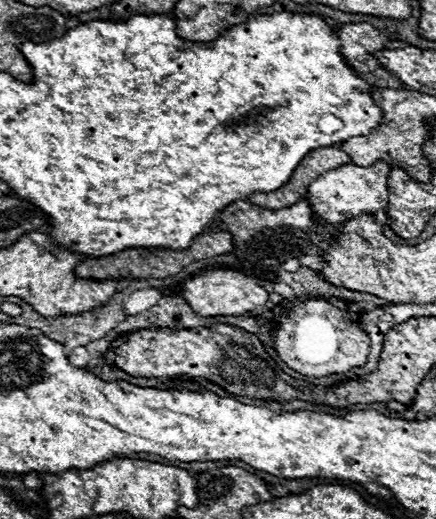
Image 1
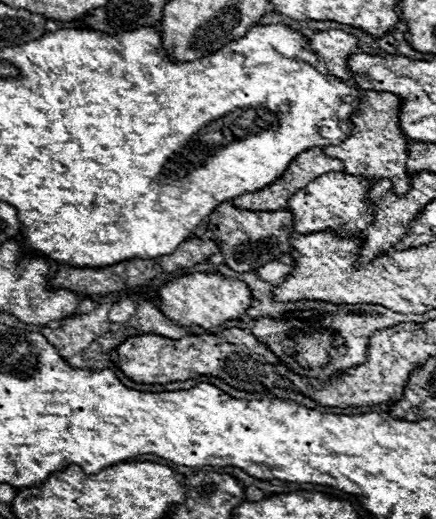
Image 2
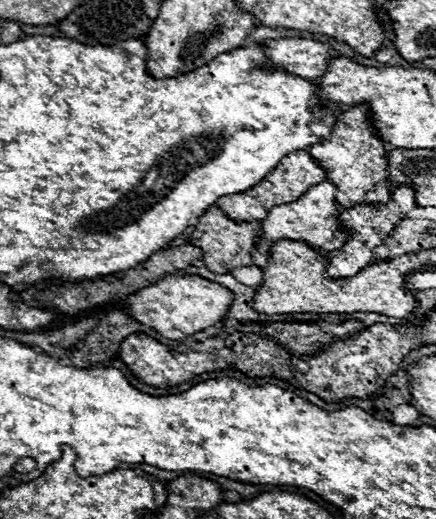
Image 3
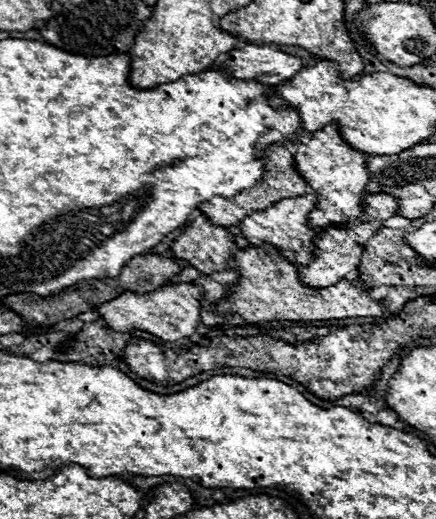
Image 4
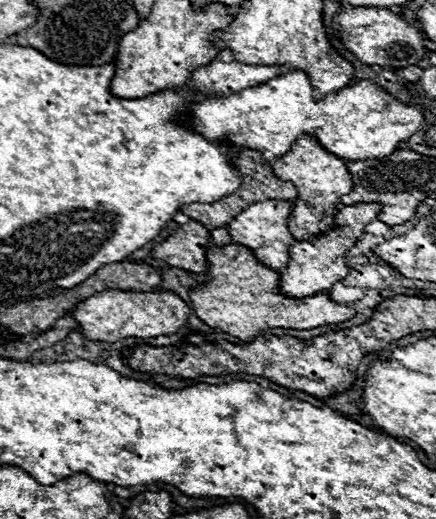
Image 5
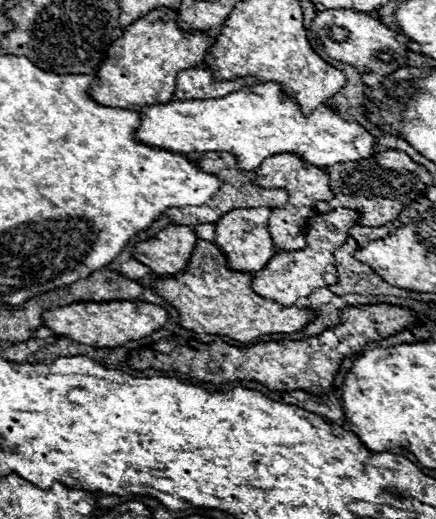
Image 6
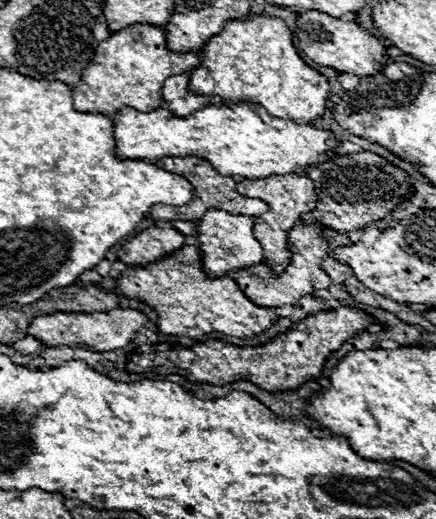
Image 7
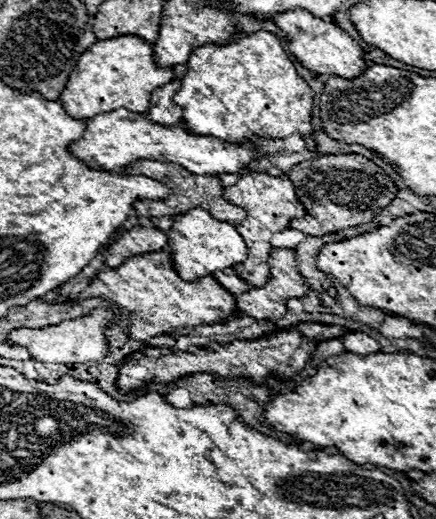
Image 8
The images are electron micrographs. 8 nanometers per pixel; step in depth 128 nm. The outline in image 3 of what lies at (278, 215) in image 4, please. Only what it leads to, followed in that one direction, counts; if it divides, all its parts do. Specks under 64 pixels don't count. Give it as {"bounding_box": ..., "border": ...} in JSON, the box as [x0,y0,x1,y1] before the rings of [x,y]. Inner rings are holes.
{"bounding_box":[262,182,350,252],"border":[[[330,182],[316,184],[306,192],[306,196],[294,200],[294,204],[282,204],[278,208],[272,208],[266,220],[262,222],[262,238],[266,240],[294,240],[294,242],[306,242],[314,250],[320,252],[332,252],[338,250],[350,236],[338,230],[338,210],[334,204],[336,188]]]}

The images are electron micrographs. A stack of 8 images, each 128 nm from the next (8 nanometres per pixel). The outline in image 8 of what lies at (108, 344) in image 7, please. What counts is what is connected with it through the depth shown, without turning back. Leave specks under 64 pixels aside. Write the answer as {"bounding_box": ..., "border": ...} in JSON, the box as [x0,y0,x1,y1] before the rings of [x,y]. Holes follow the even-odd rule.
{"bounding_box":[8,308,114,364],"border":[[[98,308],[82,318],[74,318],[68,322],[62,322],[58,326],[50,326],[44,330],[28,330],[20,328],[8,334],[8,344],[16,344],[22,348],[28,348],[30,358],[36,362],[50,362],[50,364],[76,364],[76,362],[86,362],[86,360],[102,360],[108,354],[104,330],[110,320],[114,320],[114,312]]]}

